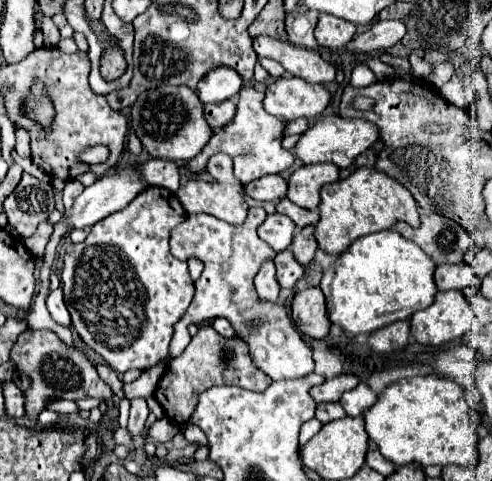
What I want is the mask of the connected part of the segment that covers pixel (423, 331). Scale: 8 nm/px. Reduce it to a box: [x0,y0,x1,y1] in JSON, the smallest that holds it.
[410,290,474,346]

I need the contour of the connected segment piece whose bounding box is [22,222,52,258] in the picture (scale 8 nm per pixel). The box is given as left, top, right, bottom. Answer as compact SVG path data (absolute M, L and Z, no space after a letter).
M42 222L42 224L38 226L38 230L36 230L30 238L24 238L22 242L24 242L24 246L28 248L28 252L30 252L32 256L40 258L40 256L44 254L44 246L46 246L50 234L52 234L52 224Z

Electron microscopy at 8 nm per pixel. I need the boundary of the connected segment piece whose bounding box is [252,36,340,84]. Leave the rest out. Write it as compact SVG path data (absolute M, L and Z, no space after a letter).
M256 36L252 42L260 58L278 60L286 68L286 72L312 84L328 84L336 78L336 72L340 70L340 66L326 62L316 52L292 46L290 42L280 42L270 36Z

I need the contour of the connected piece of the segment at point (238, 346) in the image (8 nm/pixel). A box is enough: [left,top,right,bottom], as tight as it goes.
[154,326,272,420]

